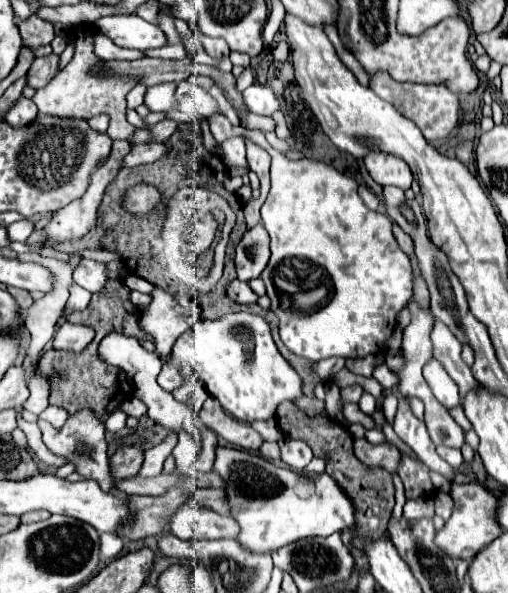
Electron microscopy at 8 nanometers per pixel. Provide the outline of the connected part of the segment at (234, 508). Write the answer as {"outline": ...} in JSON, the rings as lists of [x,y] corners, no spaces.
{"outline":[[[217,447],[213,471],[223,479],[231,517],[239,523],[237,541],[253,553],[273,553],[307,537],[329,537],[353,525],[353,505],[327,473],[309,477],[275,465],[257,453]]]}

